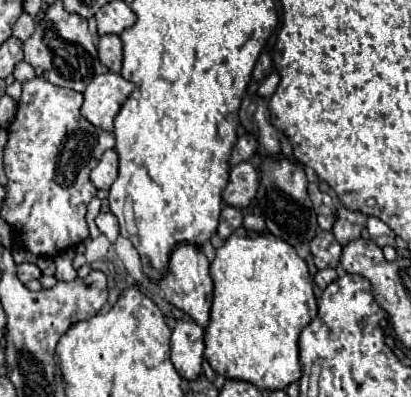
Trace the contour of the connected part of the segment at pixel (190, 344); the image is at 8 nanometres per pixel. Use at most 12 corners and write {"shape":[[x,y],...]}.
{"shape":[[177,320],[171,362],[183,378],[201,374],[203,328]]}

